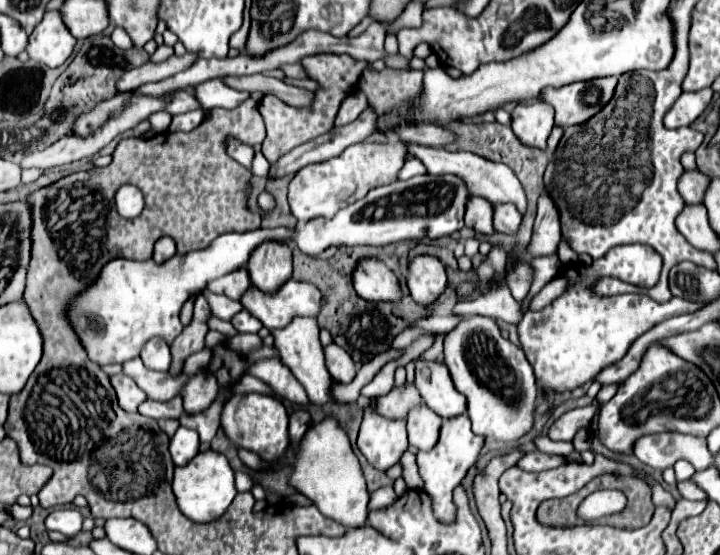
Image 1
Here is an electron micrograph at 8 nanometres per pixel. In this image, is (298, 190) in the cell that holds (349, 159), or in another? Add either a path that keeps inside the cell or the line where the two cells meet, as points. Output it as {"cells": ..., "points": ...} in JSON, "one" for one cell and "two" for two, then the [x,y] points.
{"cells":"one","points":[[326,181]]}

